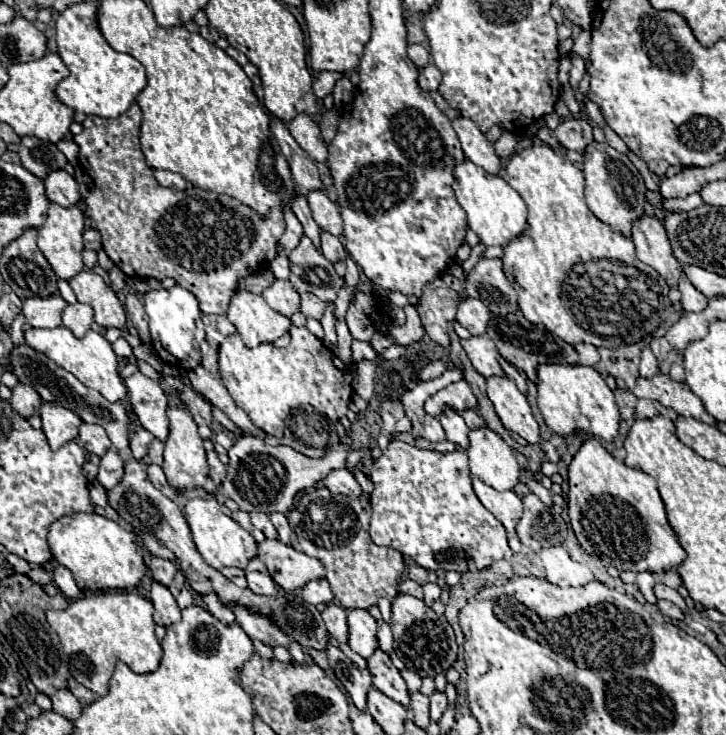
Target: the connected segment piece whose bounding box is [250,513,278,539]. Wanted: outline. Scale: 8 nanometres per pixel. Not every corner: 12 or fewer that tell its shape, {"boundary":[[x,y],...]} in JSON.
{"boundary":[[250,513],[254,527],[268,539],[278,539],[270,517],[264,513]]}

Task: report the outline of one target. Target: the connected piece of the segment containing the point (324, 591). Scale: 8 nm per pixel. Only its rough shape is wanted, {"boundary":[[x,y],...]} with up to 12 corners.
{"boundary":[[326,579],[310,581],[302,599],[312,605],[334,601]]}

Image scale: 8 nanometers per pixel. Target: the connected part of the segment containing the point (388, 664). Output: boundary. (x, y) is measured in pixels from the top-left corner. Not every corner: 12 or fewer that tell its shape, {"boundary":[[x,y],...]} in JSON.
{"boundary":[[380,649],[368,659],[372,685],[410,709],[400,671]]}

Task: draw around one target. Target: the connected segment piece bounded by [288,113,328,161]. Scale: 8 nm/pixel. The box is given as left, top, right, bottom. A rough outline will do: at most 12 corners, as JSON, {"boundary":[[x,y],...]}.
{"boundary":[[308,115],[288,123],[290,135],[312,161],[328,159],[328,145]]}

